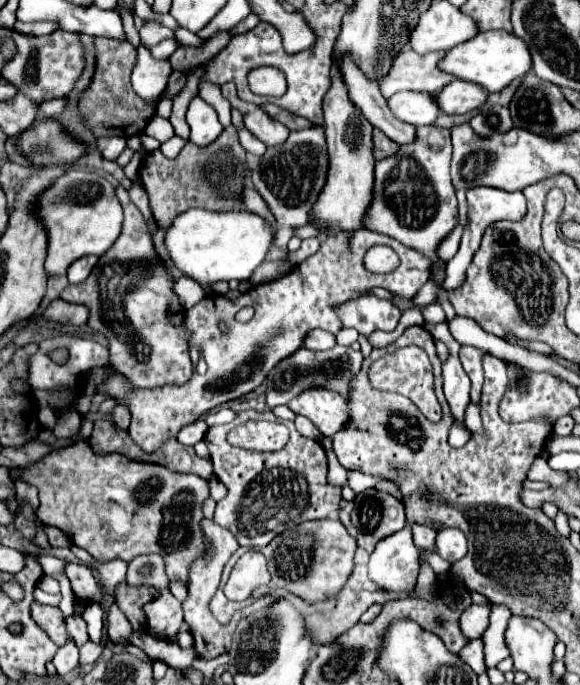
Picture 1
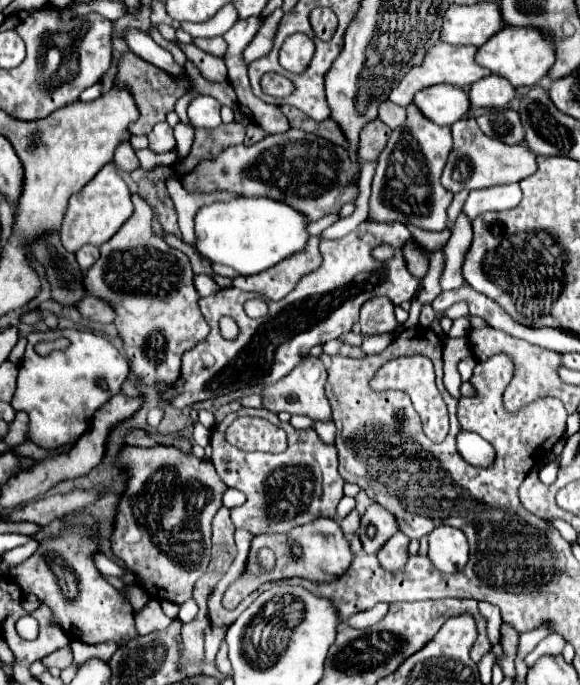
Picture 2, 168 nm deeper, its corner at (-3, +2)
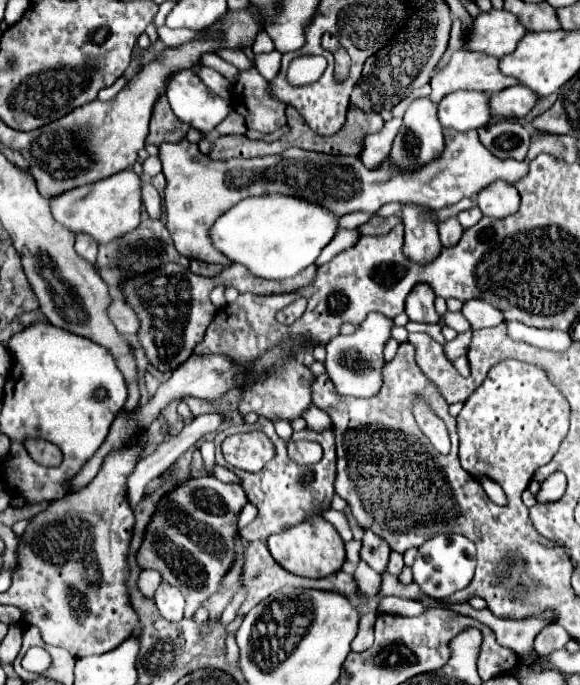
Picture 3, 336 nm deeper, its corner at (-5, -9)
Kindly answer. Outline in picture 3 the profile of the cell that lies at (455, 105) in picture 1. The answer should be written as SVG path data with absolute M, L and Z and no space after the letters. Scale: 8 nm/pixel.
M510 86L490 96L490 112L492 118L502 120L522 118L532 110L534 102L534 92L530 92L526 86Z

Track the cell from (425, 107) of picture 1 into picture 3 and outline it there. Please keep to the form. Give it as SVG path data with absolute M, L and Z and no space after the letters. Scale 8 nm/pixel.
M458 90L444 96L438 104L438 120L442 128L452 128L458 132L482 128L490 120L488 98L488 94L468 90Z

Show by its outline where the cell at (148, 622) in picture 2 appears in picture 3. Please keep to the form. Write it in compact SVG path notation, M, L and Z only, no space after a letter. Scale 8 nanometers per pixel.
M142 570L142 574L140 574L140 578L138 578L138 588L140 588L140 592L146 596L146 598L154 598L154 592L156 592L156 588L160 586L160 576L154 572L154 570Z

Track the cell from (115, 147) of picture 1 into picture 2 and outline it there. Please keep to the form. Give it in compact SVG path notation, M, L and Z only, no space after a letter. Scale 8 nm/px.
M122 143L118 145L116 153L114 153L114 163L120 171L126 171L126 173L132 173L134 169L140 167L138 163L138 157L134 155L134 149L130 147L130 143Z

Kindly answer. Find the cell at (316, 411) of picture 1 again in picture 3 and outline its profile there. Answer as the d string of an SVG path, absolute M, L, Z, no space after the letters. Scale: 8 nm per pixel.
M290 362L284 370L268 376L264 382L258 382L258 388L246 388L244 398L240 402L240 414L244 416L248 412L256 412L258 416L264 416L272 422L276 420L292 422L312 406L312 384L314 384L312 370L302 362Z

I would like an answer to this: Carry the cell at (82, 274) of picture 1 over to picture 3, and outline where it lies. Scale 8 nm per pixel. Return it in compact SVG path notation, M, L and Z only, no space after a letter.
M76 234L76 252L78 252L78 256L82 256L90 264L94 264L98 244L94 240L90 240L90 236L86 236L86 234Z

